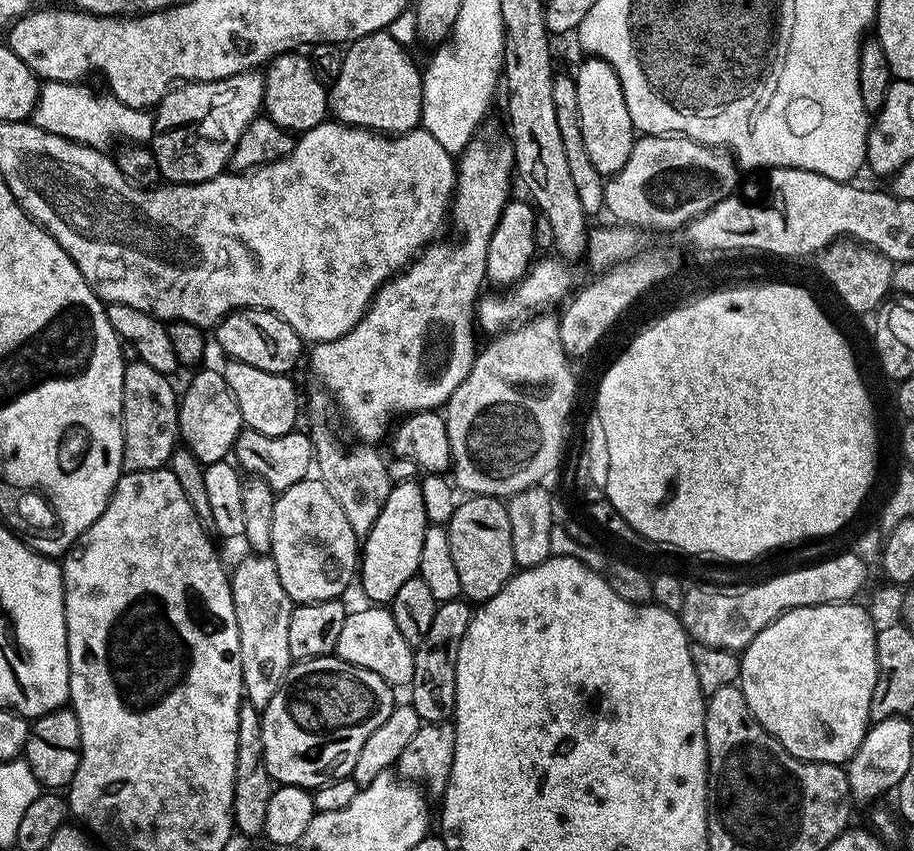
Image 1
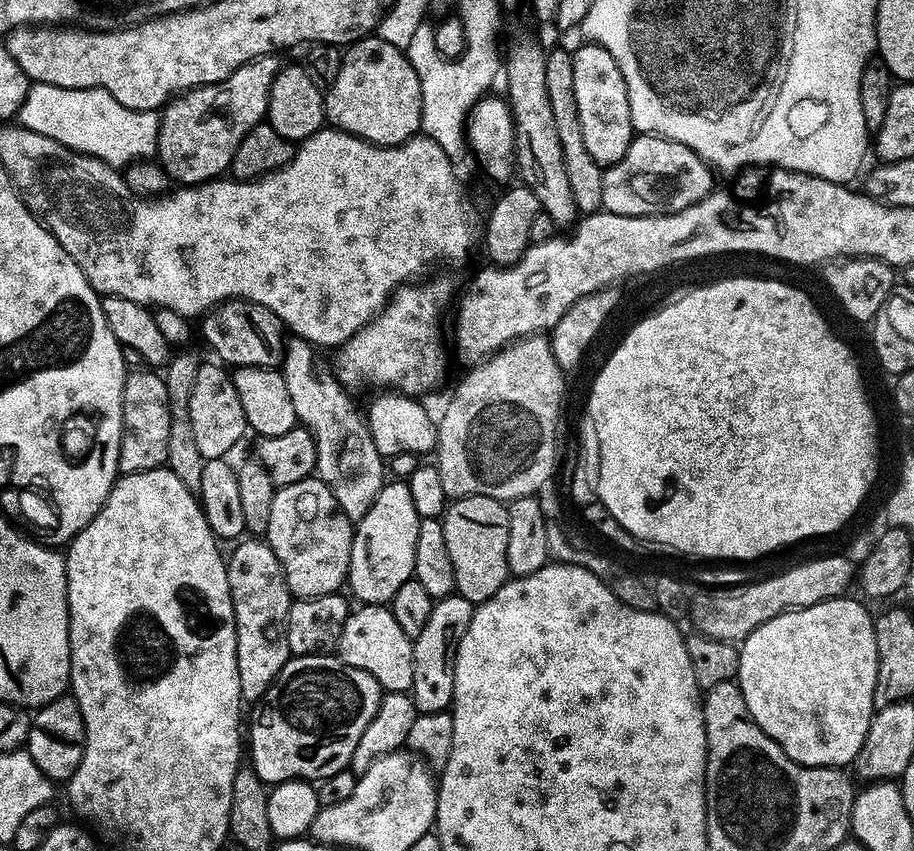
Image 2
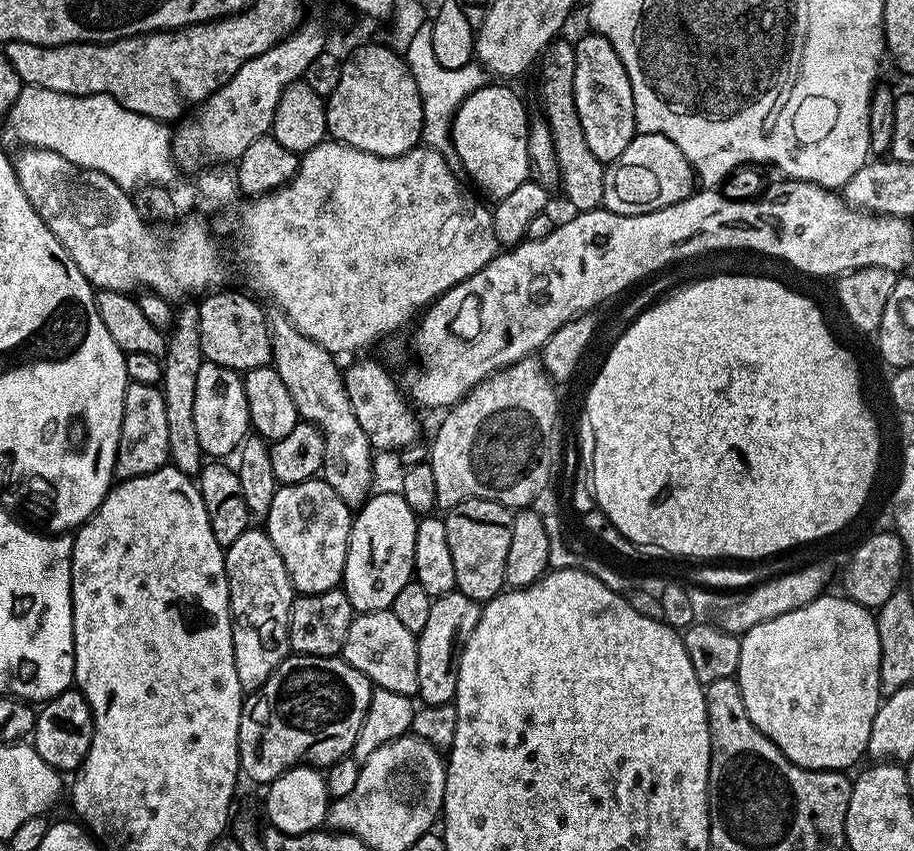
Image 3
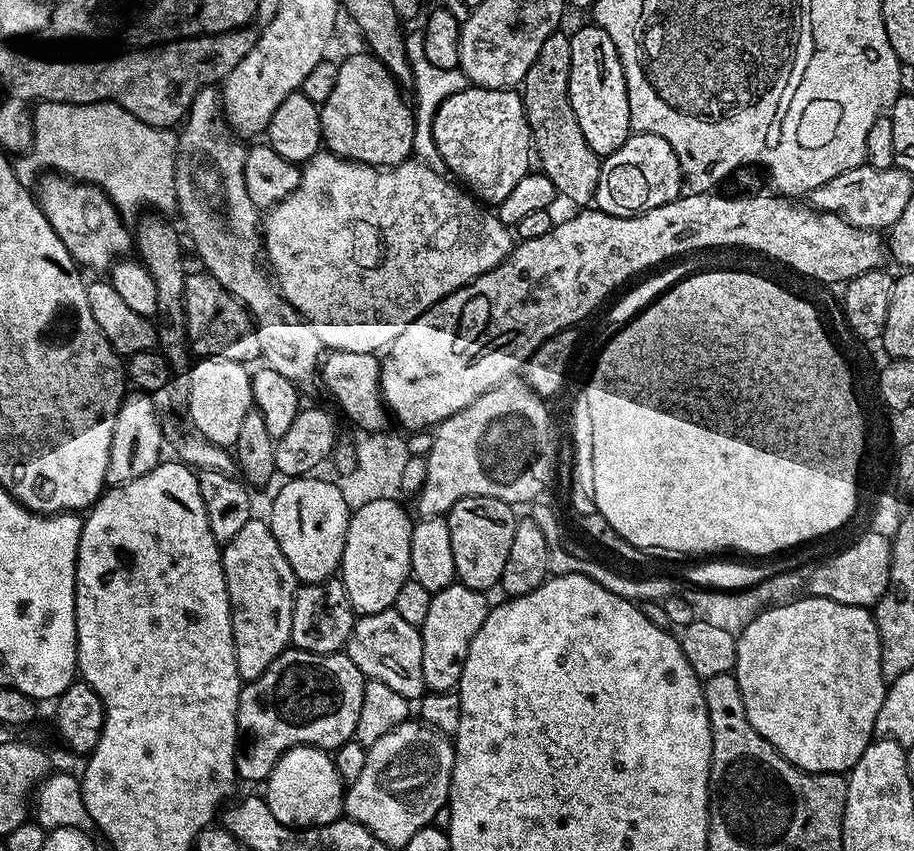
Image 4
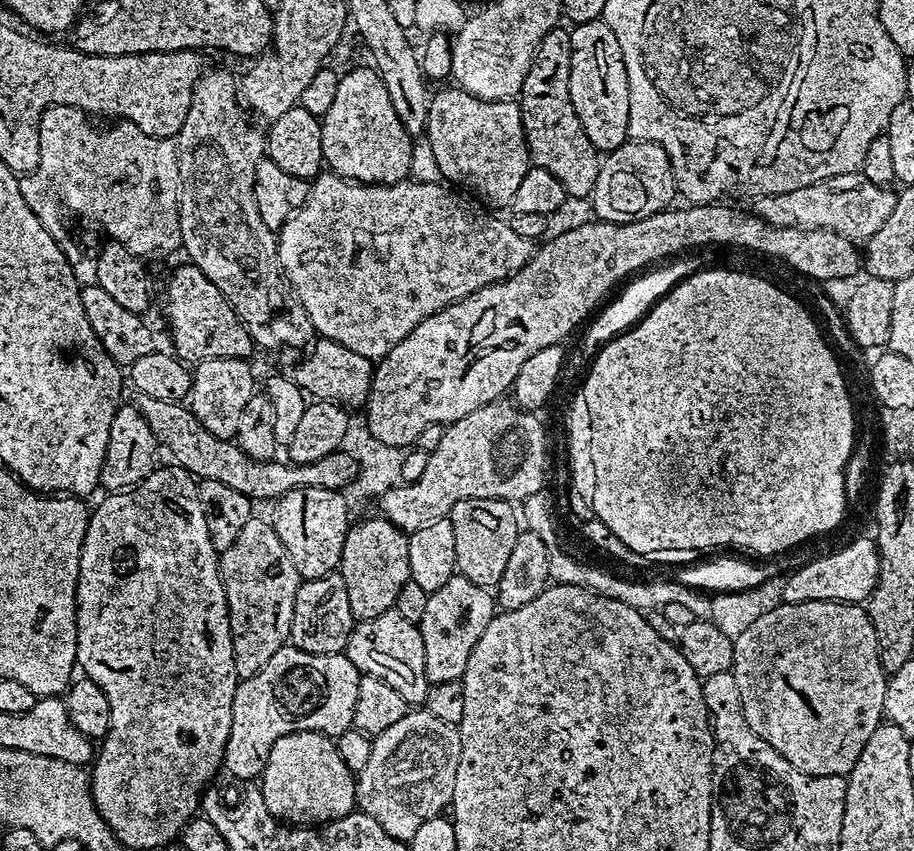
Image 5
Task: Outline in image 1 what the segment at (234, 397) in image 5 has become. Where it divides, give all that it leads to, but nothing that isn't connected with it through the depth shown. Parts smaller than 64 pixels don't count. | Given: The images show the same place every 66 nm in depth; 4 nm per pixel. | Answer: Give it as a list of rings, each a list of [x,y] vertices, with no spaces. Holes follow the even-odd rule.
[[[201,367],[195,373],[196,377],[188,384],[188,389],[183,389],[180,401],[180,435],[183,447],[191,450],[200,460],[200,463],[213,464],[225,459],[233,451],[234,445],[244,428],[244,419],[238,410],[238,402],[234,402],[234,394],[230,394],[230,386],[226,386],[223,371]]]

